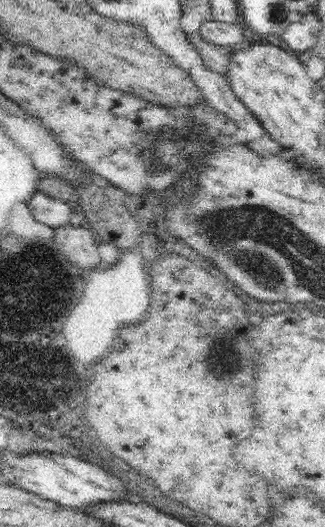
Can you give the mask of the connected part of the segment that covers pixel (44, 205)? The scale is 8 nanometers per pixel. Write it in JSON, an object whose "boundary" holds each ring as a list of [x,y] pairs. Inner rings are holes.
{"boundary":[[[39,192],[35,193],[33,199],[29,201],[29,209],[31,215],[39,223],[50,227],[54,231],[72,224],[72,218],[76,210],[69,207],[67,203],[63,203],[63,201],[49,199],[49,197],[45,197],[43,193]]]}

